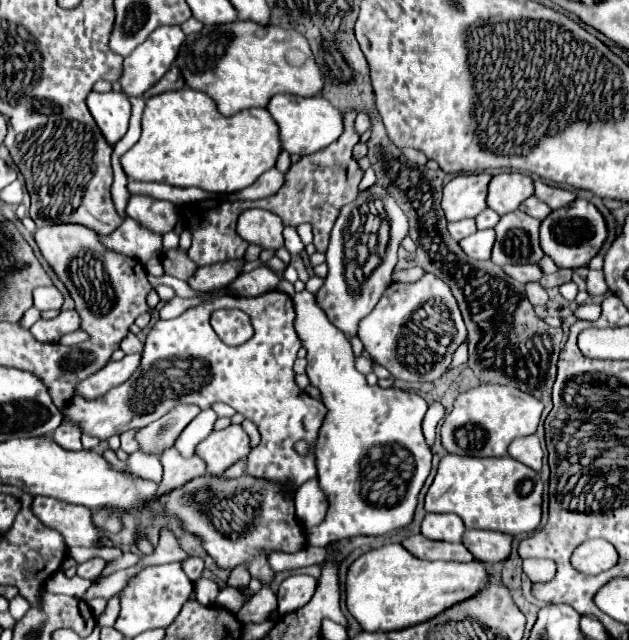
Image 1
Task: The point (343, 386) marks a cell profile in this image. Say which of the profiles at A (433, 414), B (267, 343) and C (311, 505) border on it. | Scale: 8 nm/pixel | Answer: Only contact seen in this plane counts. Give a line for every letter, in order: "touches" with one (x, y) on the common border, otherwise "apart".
A: touches (423, 432)
B: touches (313, 442)
C: touches (327, 504)

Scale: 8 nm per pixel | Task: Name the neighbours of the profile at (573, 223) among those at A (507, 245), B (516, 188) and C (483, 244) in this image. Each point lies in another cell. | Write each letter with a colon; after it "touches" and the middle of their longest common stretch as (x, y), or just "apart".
A: touches (538, 239)
B: apart
C: apart

